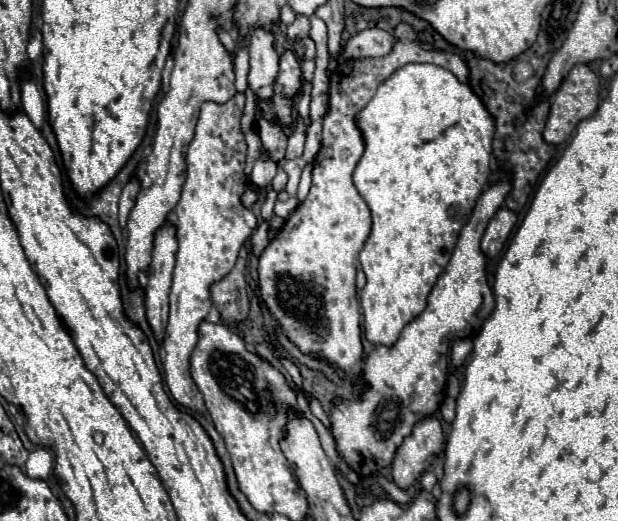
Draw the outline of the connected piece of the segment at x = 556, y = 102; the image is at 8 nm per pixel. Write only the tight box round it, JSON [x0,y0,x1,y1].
[543,63,599,145]

